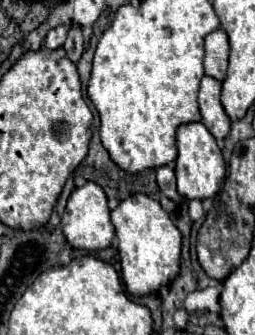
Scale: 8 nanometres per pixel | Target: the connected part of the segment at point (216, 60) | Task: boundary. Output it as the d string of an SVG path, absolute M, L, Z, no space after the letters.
M215 30L205 38L205 74L223 82L227 74L229 40L223 30Z

